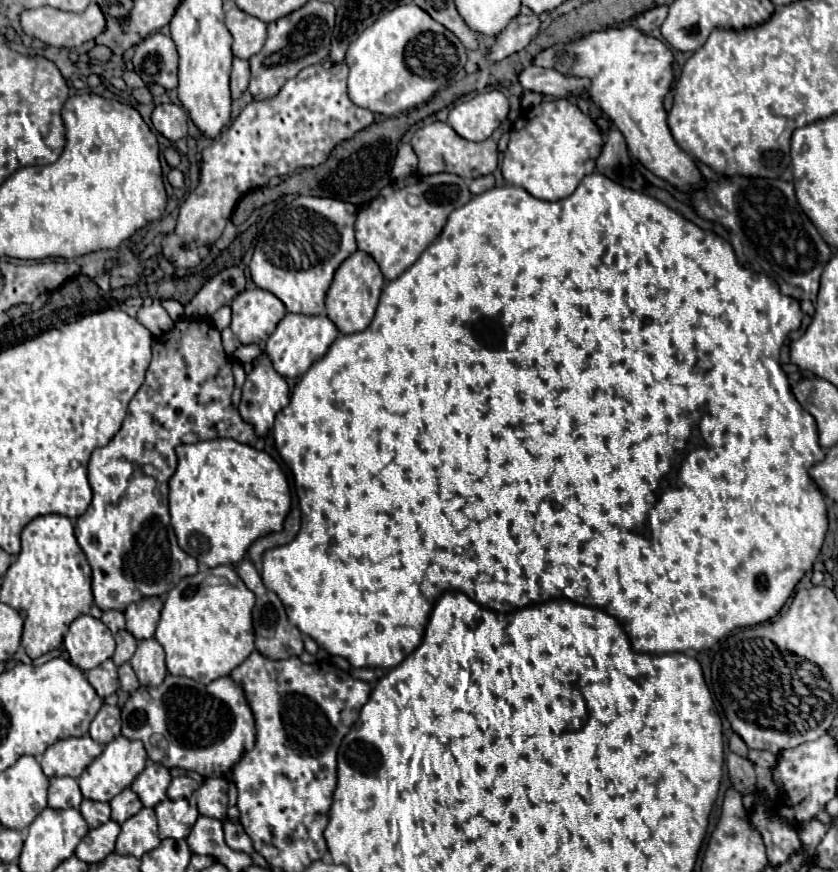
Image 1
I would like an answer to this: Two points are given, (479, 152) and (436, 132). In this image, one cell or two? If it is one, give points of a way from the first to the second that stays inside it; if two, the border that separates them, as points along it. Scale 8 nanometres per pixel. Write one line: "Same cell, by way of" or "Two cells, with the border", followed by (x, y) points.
Same cell, by way of (477, 150), (456, 160), (443, 148)

